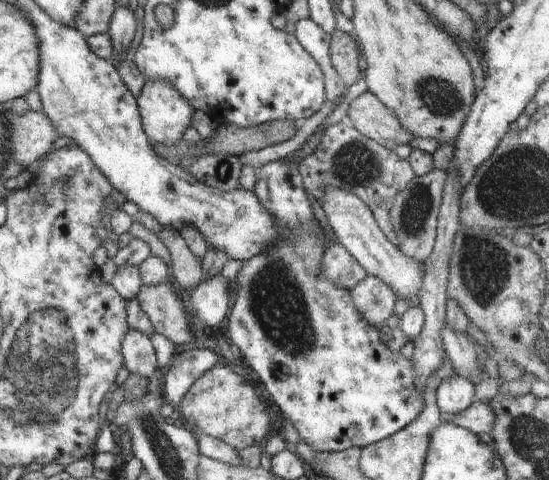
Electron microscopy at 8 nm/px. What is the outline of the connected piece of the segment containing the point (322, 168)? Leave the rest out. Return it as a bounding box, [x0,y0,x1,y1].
[298,121,417,245]

